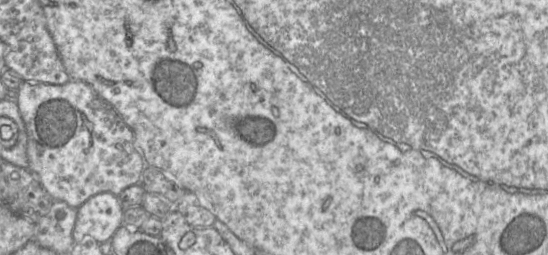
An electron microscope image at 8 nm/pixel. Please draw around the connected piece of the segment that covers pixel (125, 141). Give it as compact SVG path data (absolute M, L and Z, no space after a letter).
M70 79L69 82L63 85L54 85L37 81L24 81L18 89L17 105L27 132L28 170L30 170L39 179L45 190L54 201L63 201L70 207L77 209L90 197L98 193L111 192L117 196L127 187L141 182L143 171L145 169L145 159L138 147L134 132L127 125L122 116L115 110L115 108L105 101L86 82Z

